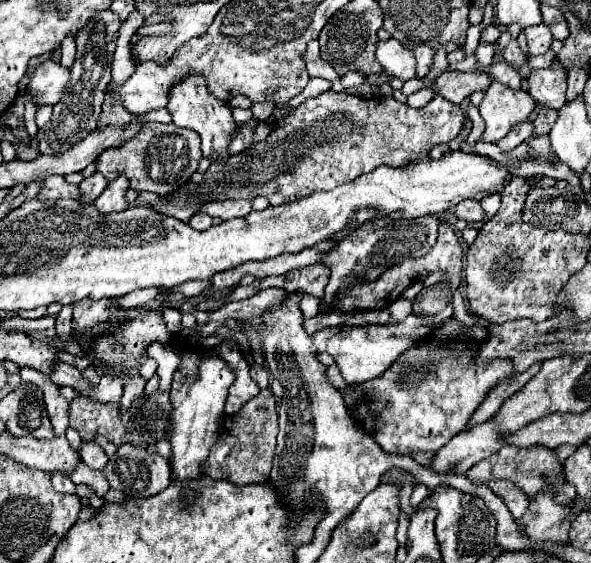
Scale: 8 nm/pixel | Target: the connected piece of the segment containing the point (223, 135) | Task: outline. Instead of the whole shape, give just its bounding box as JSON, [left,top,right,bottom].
[168,74,236,160]

